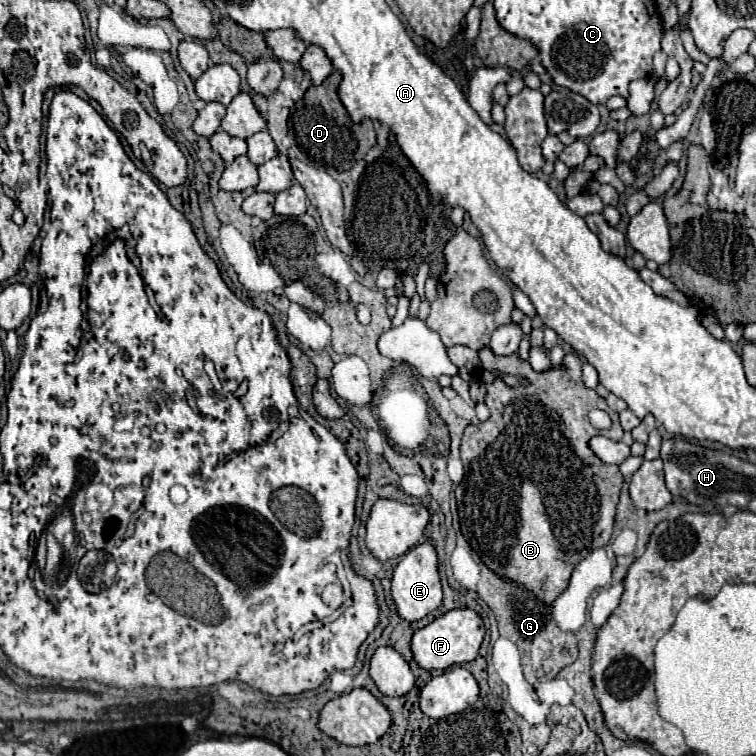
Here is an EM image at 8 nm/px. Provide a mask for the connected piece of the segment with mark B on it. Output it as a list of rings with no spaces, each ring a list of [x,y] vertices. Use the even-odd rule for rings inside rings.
[[[483,346],[479,350],[479,360],[481,360],[481,370],[497,370],[501,374],[513,374],[517,378],[523,378],[527,380],[527,386],[523,384],[517,384],[517,386],[507,386],[499,376],[493,378],[491,384],[487,384],[487,394],[485,394],[485,404],[487,408],[491,410],[491,418],[487,422],[481,422],[477,426],[469,424],[465,428],[465,434],[463,434],[463,440],[461,440],[461,460],[465,464],[465,478],[463,482],[457,486],[455,490],[455,498],[457,498],[457,510],[459,510],[459,522],[461,522],[461,530],[463,530],[463,536],[467,538],[467,542],[471,544],[471,548],[481,556],[481,560],[493,568],[499,576],[505,576],[505,578],[511,578],[511,580],[517,580],[517,584],[529,588],[539,600],[543,602],[553,602],[569,584],[569,578],[571,578],[571,572],[573,568],[595,548],[601,548],[609,542],[611,538],[611,532],[613,532],[613,520],[615,520],[615,508],[617,508],[617,502],[619,502],[619,492],[621,492],[621,486],[623,486],[623,476],[619,472],[619,468],[615,464],[605,464],[601,462],[595,452],[589,448],[589,440],[593,436],[599,436],[599,434],[605,434],[609,438],[621,438],[623,436],[623,428],[619,424],[619,414],[615,410],[611,410],[605,402],[605,398],[601,398],[595,390],[587,390],[583,386],[583,380],[581,380],[581,360],[577,354],[565,354],[563,358],[563,366],[565,370],[561,368],[549,368],[545,372],[535,372],[527,360],[519,358],[519,354],[511,354],[511,356],[497,356],[489,346]],[[591,408],[601,408],[605,412],[609,412],[611,420],[613,420],[613,428],[611,430],[597,430],[589,424],[587,420],[587,412]]]

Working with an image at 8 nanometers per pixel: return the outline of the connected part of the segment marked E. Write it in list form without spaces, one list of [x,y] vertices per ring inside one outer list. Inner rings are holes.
[[[431,542],[417,544],[397,564],[397,568],[393,572],[393,580],[391,580],[391,592],[393,592],[397,612],[399,612],[399,616],[403,620],[407,620],[407,622],[421,620],[421,618],[425,618],[427,614],[431,614],[433,610],[437,610],[441,606],[443,590],[441,590],[437,564],[439,564],[437,550],[435,550],[435,546]]]

